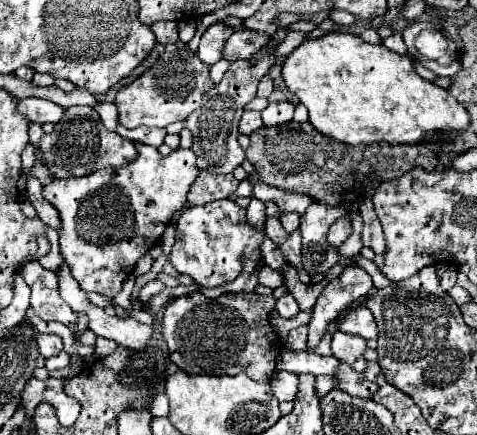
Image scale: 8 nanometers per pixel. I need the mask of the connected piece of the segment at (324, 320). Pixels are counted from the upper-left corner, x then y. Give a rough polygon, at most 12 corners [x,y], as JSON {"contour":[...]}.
{"contour":[[350,263],[318,297],[308,321],[314,351],[330,323],[372,289],[364,267]]}

